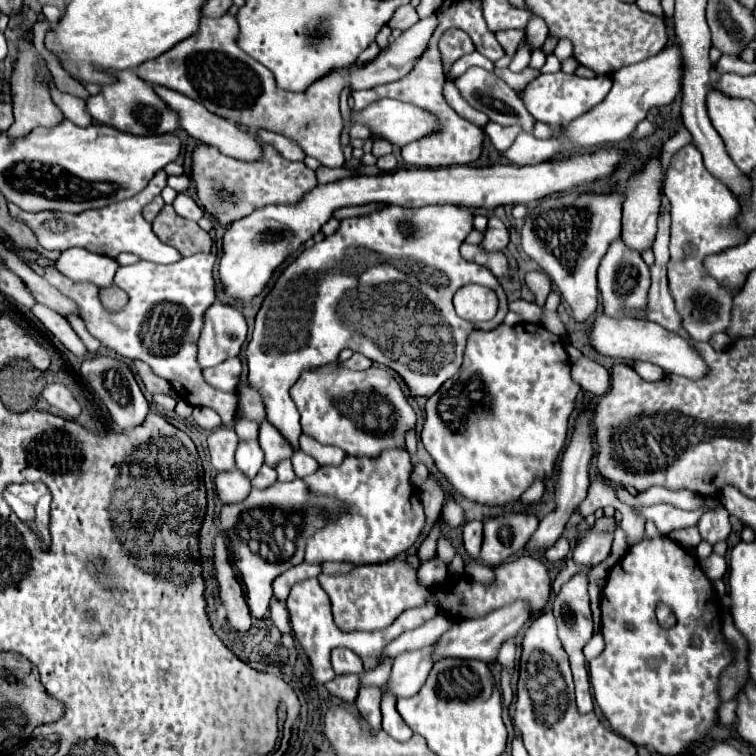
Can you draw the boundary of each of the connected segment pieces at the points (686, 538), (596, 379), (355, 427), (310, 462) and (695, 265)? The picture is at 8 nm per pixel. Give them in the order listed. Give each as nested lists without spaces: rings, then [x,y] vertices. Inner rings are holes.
[[[690,526],[690,528],[680,528],[680,530],[672,530],[668,534],[672,540],[680,542],[680,546],[698,546],[698,542],[702,540],[698,534],[698,526]]]
[[[582,356],[578,362],[572,364],[572,378],[588,392],[602,396],[610,386],[610,374],[604,366],[590,360],[588,356]]]
[[[336,360],[308,368],[290,388],[290,396],[302,416],[302,432],[322,444],[342,448],[348,456],[374,458],[386,448],[404,446],[404,432],[416,426],[416,414],[400,382],[382,366],[356,372],[340,366],[340,360]]]
[[[302,450],[294,452],[292,464],[294,464],[294,472],[296,472],[298,478],[304,478],[304,476],[308,476],[308,474],[312,474],[312,472],[316,472],[320,468],[320,464]]]
[[[694,144],[680,148],[668,166],[664,194],[670,200],[672,214],[672,238],[670,238],[670,262],[668,262],[668,280],[670,292],[676,302],[676,310],[682,316],[686,332],[698,340],[708,342],[716,332],[724,332],[730,322],[730,310],[734,296],[718,286],[718,282],[704,274],[702,260],[708,254],[722,252],[734,244],[746,240],[746,234],[736,226],[738,200],[732,190],[714,178],[702,162],[702,154]]]

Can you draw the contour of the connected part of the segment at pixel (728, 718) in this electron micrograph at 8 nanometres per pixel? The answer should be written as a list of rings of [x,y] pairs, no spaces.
[[[734,700],[722,704],[718,708],[718,720],[716,722],[718,724],[732,724],[734,722],[734,710],[736,710],[736,702]]]

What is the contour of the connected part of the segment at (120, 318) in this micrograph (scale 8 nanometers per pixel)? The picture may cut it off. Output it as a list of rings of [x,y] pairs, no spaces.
[[[200,252],[168,266],[144,260],[132,266],[120,266],[116,270],[116,286],[130,296],[128,304],[120,312],[106,312],[98,302],[94,284],[90,282],[76,284],[54,268],[46,268],[44,278],[62,294],[76,300],[80,318],[84,320],[88,332],[102,342],[102,346],[120,356],[146,362],[152,372],[166,378],[178,396],[188,404],[214,408],[220,414],[222,424],[232,426],[236,414],[236,396],[210,388],[196,362],[196,342],[204,326],[204,314],[216,300],[216,284],[212,278],[214,264],[216,256],[212,252]]]

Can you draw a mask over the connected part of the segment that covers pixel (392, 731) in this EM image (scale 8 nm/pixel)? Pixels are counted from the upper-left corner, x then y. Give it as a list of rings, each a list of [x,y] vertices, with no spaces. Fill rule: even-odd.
[[[392,696],[382,698],[382,730],[398,742],[408,742],[412,736],[412,730],[408,730],[408,726],[402,722]]]

